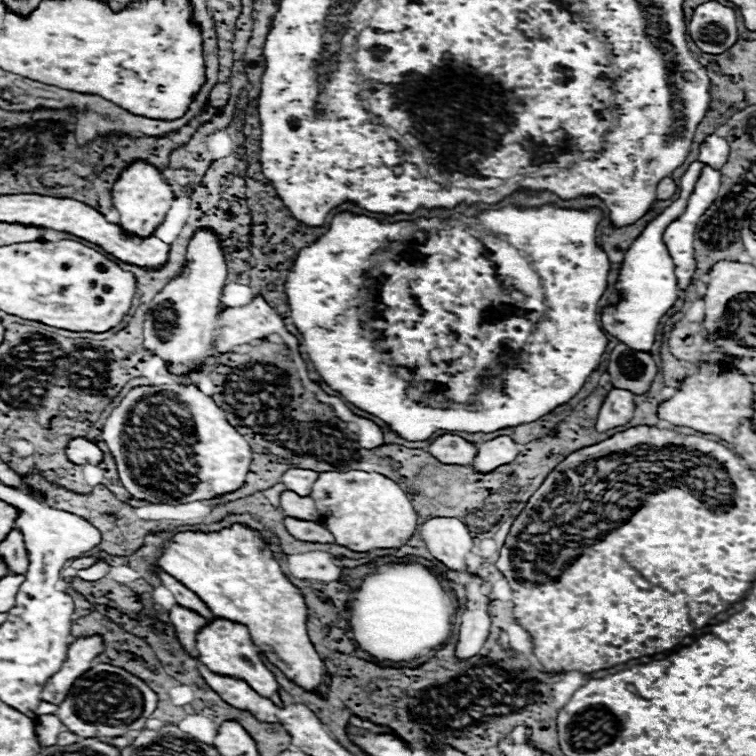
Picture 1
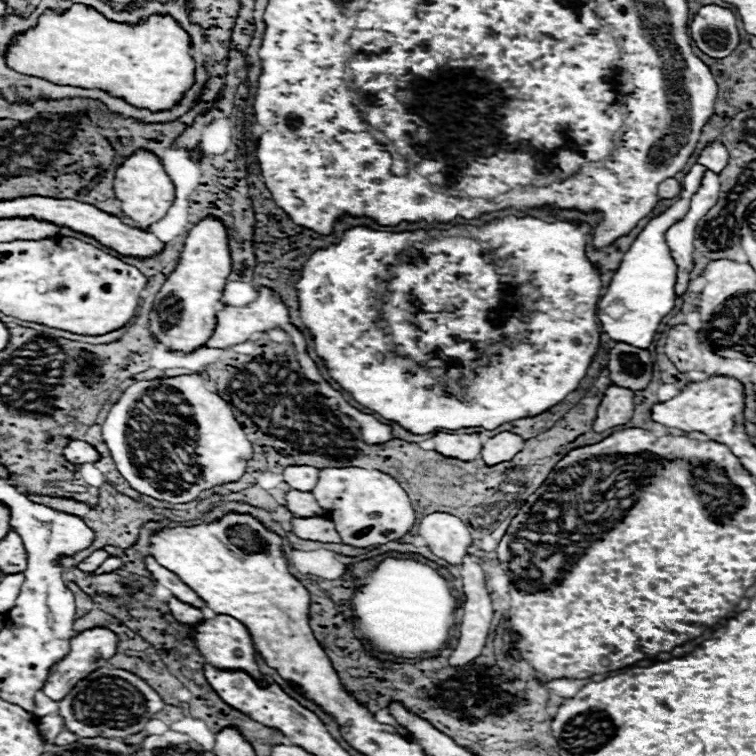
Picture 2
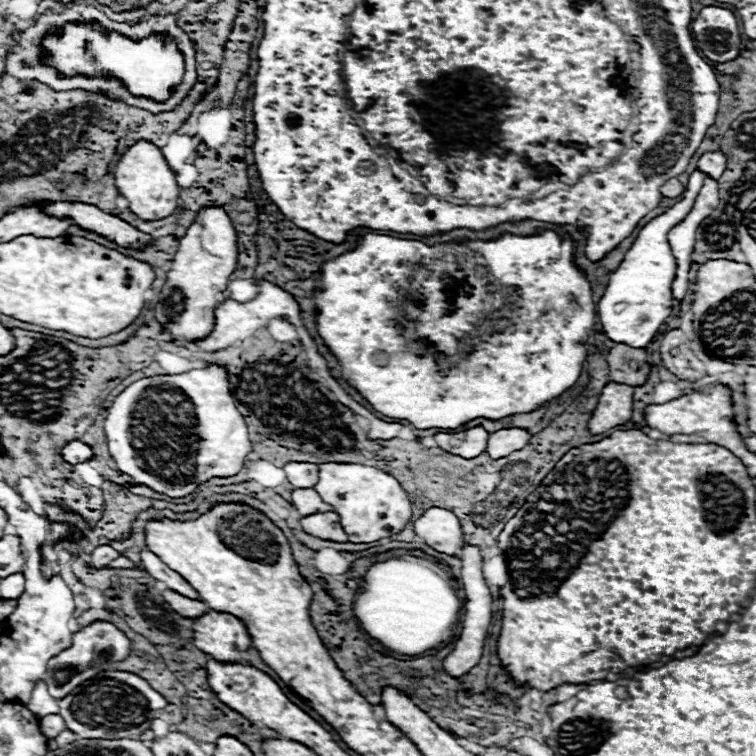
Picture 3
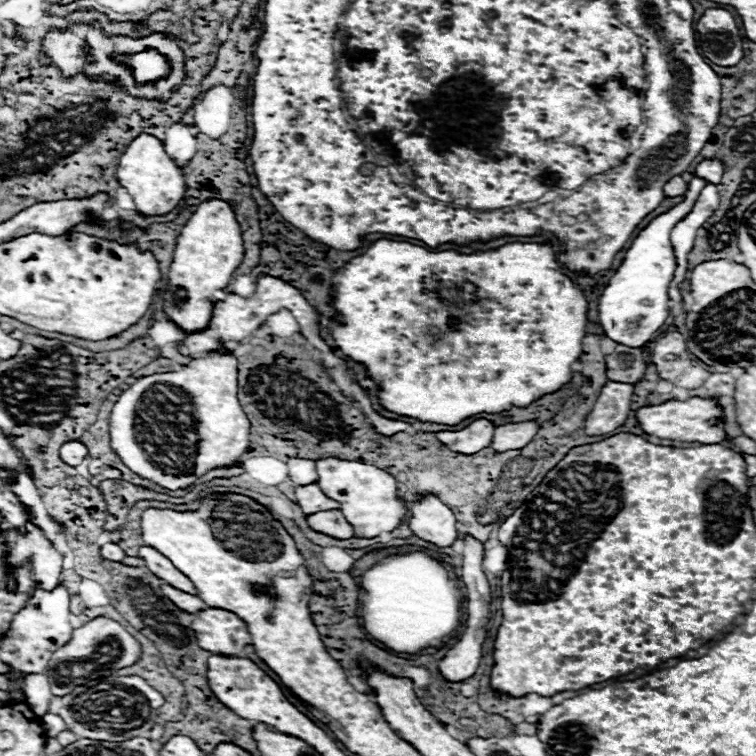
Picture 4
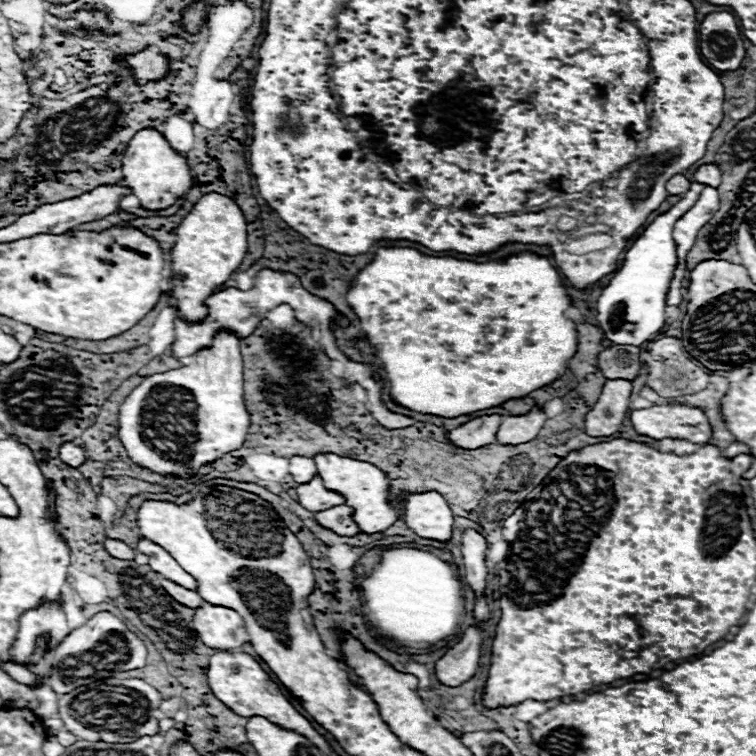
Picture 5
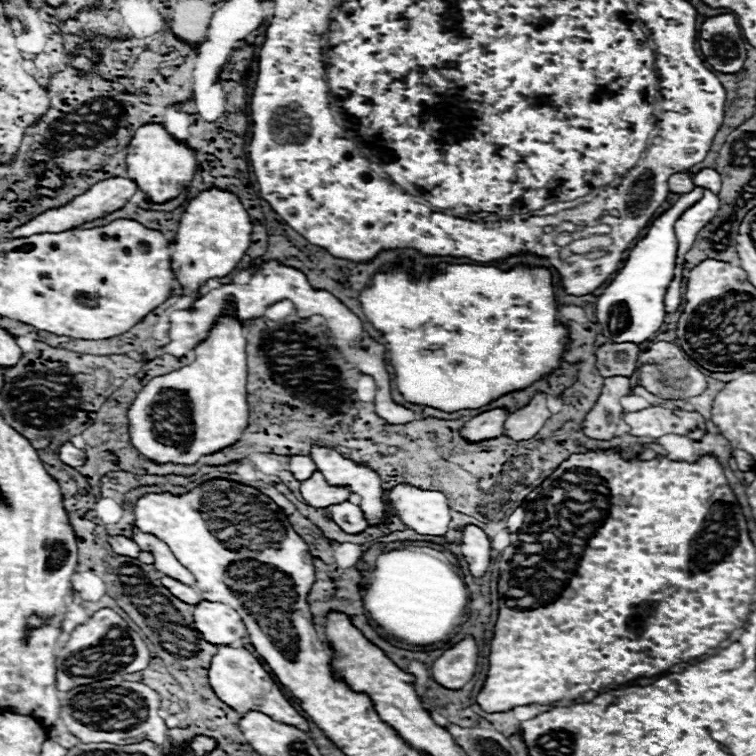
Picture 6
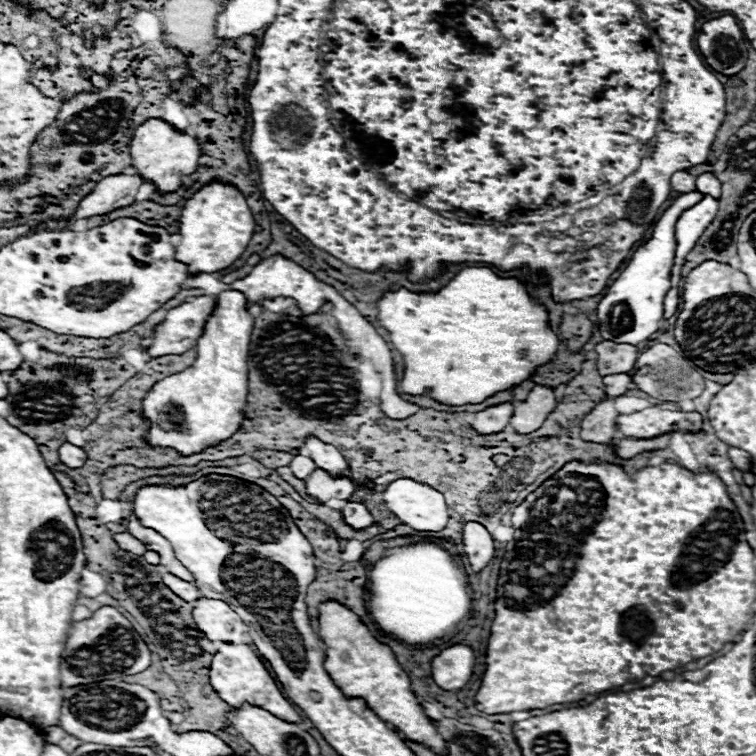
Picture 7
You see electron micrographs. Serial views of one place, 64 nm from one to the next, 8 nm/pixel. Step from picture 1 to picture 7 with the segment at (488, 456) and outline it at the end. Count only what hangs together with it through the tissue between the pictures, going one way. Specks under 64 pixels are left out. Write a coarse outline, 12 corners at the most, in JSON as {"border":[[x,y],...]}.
{"border":[[534,386],[514,406],[510,428],[536,432],[556,404],[554,390]]}

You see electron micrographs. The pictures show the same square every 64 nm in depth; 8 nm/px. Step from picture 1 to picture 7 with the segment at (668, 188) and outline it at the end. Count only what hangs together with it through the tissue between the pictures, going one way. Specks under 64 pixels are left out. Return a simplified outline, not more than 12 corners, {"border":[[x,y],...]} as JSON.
{"border":[[676,172],[670,180],[672,190],[696,190],[694,176]]}

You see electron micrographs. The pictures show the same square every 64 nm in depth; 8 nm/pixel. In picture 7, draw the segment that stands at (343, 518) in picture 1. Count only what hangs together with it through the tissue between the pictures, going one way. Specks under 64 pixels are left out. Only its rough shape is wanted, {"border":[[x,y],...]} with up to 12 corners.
{"border":[[308,438],[300,452],[318,468],[354,480],[340,450]]}

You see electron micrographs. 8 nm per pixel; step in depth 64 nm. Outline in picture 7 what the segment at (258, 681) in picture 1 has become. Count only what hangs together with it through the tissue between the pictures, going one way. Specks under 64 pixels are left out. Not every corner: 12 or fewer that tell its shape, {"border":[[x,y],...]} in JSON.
{"border":[[200,598],[196,628],[210,642],[240,644],[248,630],[222,600]]}

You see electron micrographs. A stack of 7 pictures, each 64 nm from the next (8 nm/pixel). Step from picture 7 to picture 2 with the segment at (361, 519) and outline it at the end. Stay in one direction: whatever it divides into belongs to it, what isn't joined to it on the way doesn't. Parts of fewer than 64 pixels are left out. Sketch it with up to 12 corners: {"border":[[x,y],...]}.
{"border":[[328,516],[292,518],[298,538],[340,542]]}

